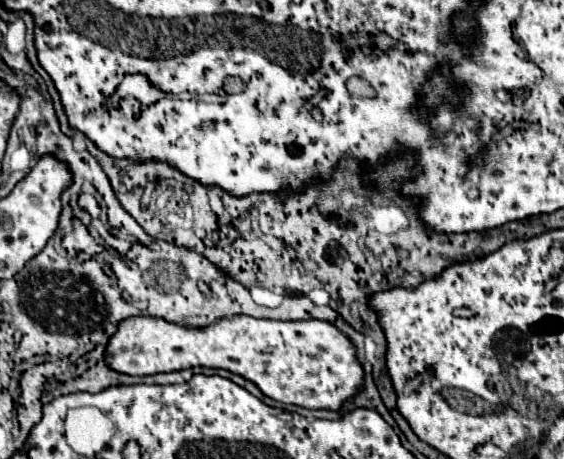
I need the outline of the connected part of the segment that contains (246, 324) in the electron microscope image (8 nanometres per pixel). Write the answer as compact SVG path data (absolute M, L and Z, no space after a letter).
M235 315L231 319L221 319L203 329L185 329L155 317L133 317L123 321L123 325L119 325L117 333L111 337L107 345L107 365L127 375L169 373L169 371L179 371L195 365L227 369L253 381L267 397L281 403L299 405L305 409L339 411L345 401L361 393L365 387L365 371L357 361L355 343L347 335L343 335L335 325L327 321L317 321L317 319L271 321L271 319Z

